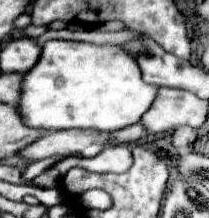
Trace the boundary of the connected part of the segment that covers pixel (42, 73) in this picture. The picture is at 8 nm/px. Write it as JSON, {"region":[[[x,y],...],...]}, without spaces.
{"region":[[[48,40],[42,48],[42,54],[32,70],[22,76],[20,82],[20,102],[18,114],[26,126],[42,130],[100,130],[112,132],[124,126],[136,124],[142,114],[150,108],[156,96],[156,86],[150,86],[142,80],[140,68],[128,54],[120,52],[118,46],[96,46],[86,42],[68,42],[68,40]]]}

